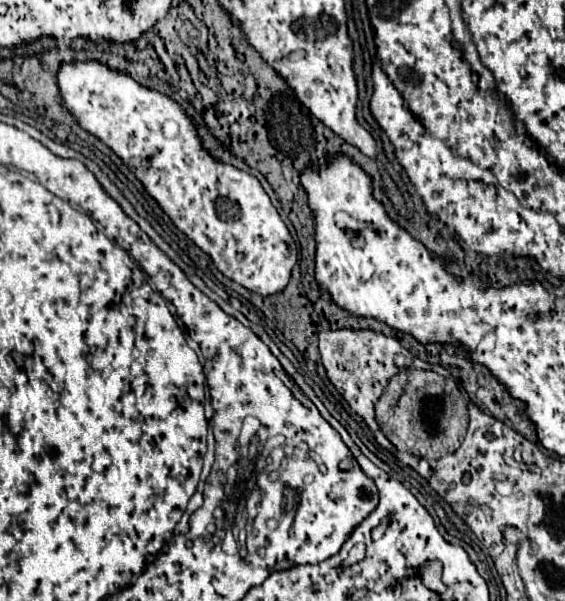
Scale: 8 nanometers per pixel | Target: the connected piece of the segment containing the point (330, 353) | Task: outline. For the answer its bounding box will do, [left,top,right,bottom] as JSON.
[319,329,419,435]

